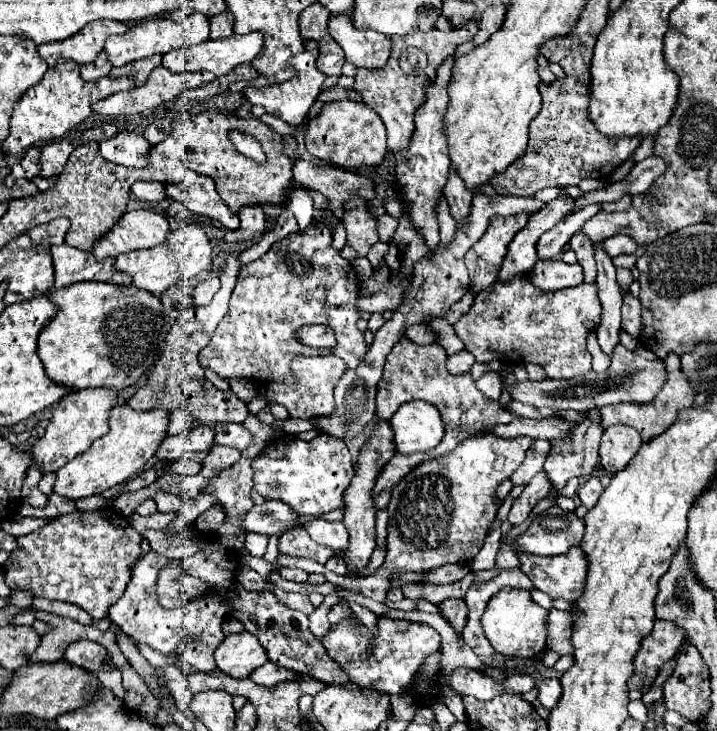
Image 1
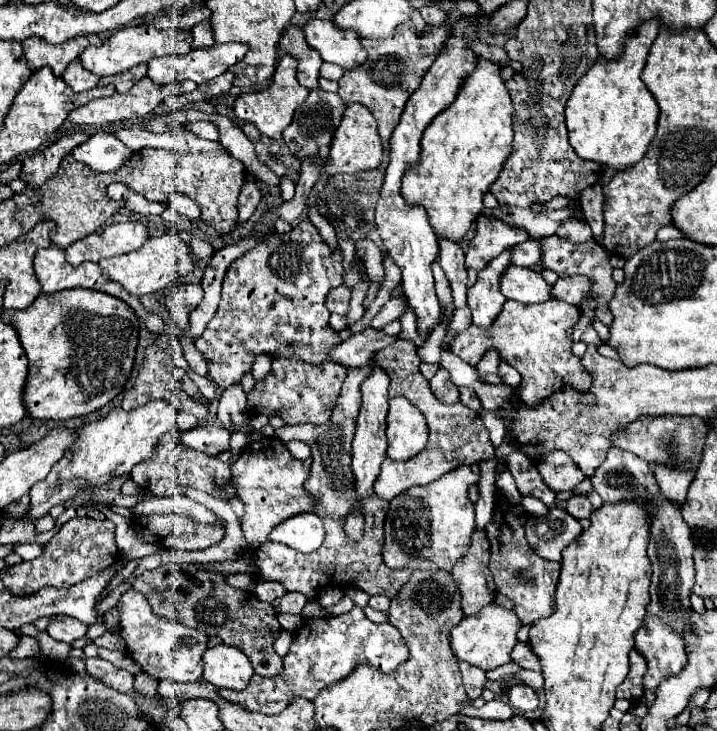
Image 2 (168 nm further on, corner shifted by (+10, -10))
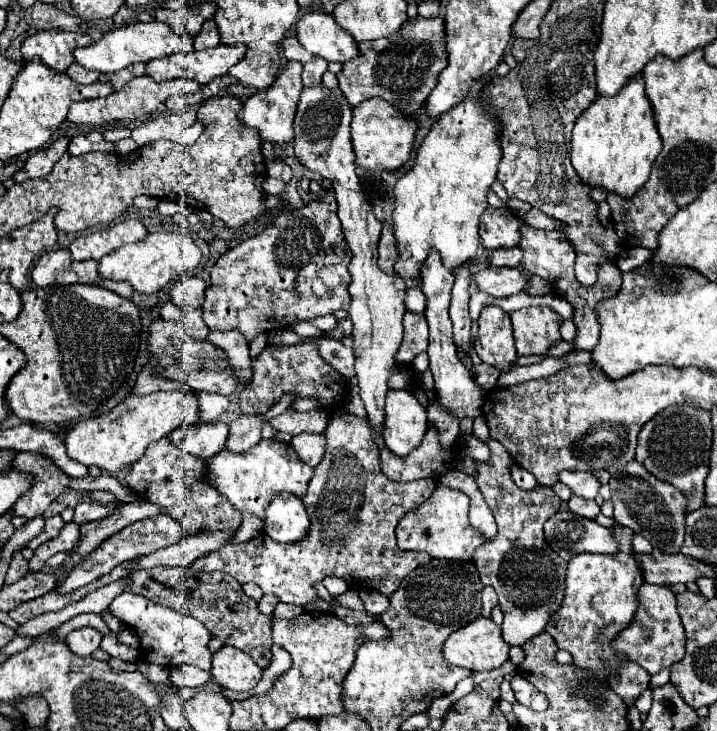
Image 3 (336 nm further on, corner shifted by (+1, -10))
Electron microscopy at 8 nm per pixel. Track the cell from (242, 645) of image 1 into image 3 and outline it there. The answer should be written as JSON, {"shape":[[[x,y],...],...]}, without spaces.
{"shape":[[[222,646],[212,656],[212,676],[214,682],[228,690],[250,692],[258,684],[262,668],[254,664],[254,660],[246,652],[234,646]]]}

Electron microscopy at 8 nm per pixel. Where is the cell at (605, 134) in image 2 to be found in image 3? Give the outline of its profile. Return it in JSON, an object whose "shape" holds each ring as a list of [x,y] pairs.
{"shape":[[[638,72],[616,96],[598,96],[576,120],[572,132],[572,166],[588,186],[604,186],[620,196],[632,196],[650,176],[662,140],[654,120],[654,108],[646,96],[642,72]]]}

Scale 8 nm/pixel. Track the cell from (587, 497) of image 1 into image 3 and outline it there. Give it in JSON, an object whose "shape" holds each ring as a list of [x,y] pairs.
{"shape":[[[572,496],[568,500],[568,508],[570,508],[570,512],[584,516],[584,518],[596,518],[600,514],[600,506],[594,500],[586,500],[580,496]]]}

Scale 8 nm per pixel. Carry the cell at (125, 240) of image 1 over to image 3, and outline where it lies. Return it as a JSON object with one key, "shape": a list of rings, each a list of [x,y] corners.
{"shape":[[[138,220],[120,222],[92,234],[82,234],[70,244],[72,260],[100,260],[102,256],[118,250],[120,246],[136,244],[146,236],[148,236],[148,230]]]}

